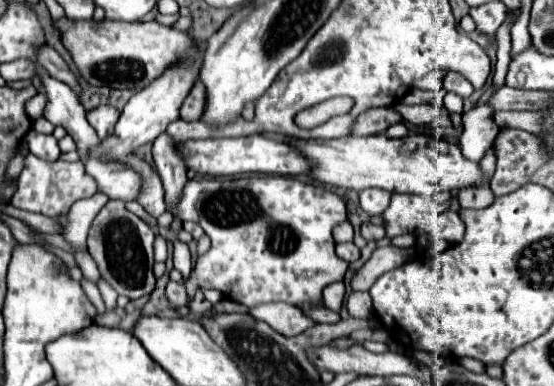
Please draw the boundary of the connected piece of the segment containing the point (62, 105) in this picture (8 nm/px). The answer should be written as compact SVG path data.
M37 64L37 76L43 78L47 92L45 118L55 126L63 126L69 132L69 136L77 144L77 152L81 160L85 160L89 150L99 144L99 138L87 122L85 108L81 106L77 94L73 94L73 90L65 82L53 80L47 70L41 70L39 64Z

